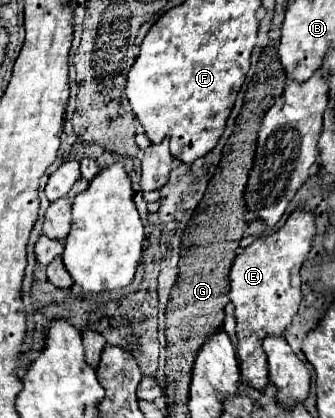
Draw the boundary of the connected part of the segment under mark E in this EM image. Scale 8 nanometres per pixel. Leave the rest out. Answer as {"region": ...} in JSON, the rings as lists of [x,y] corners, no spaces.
{"region":[[[297,208],[289,214],[287,222],[273,232],[271,236],[259,238],[253,244],[249,244],[241,254],[235,258],[231,266],[231,302],[235,304],[235,318],[237,318],[237,360],[241,368],[241,376],[251,382],[257,390],[263,390],[263,386],[269,380],[269,366],[267,366],[267,354],[263,350],[263,338],[267,334],[281,336],[283,330],[291,324],[293,316],[297,314],[299,302],[301,302],[301,278],[299,270],[305,262],[311,242],[315,238],[315,216],[309,210]]]}

